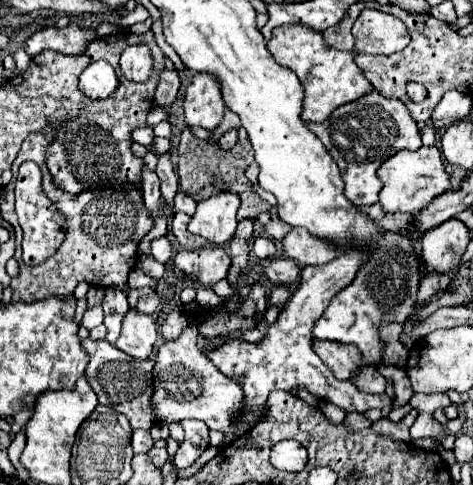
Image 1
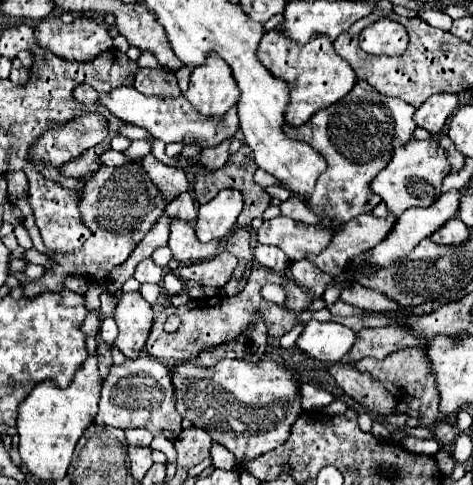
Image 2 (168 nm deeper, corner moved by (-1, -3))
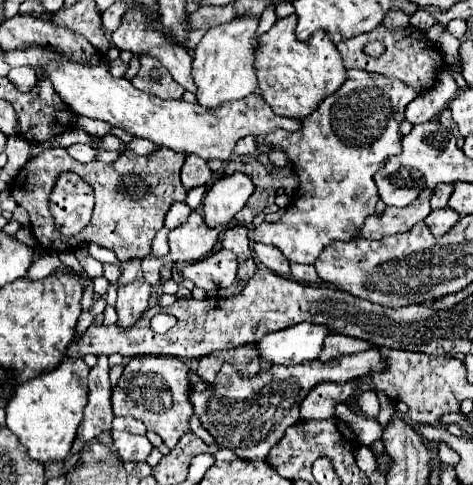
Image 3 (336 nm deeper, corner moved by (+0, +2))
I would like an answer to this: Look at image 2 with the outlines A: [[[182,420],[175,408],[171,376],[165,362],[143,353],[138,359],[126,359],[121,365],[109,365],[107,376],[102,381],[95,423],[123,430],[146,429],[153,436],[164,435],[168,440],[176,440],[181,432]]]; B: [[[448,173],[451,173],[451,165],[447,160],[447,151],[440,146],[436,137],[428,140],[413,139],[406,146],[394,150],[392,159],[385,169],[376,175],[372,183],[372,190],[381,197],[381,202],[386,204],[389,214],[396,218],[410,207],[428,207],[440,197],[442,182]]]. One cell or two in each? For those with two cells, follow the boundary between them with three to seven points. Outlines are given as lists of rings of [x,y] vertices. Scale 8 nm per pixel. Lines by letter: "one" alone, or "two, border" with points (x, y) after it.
A: one
B: one

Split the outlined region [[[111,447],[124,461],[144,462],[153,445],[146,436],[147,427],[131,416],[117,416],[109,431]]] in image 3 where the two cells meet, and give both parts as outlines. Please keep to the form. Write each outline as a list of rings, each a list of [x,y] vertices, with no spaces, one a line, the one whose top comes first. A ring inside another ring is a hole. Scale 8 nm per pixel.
[[[117,416],[113,419],[112,429],[131,434],[146,435],[147,427],[131,416]]]
[[[111,429],[109,433],[112,439],[110,446],[124,461],[144,462],[153,450],[153,445],[146,435],[114,429]]]

